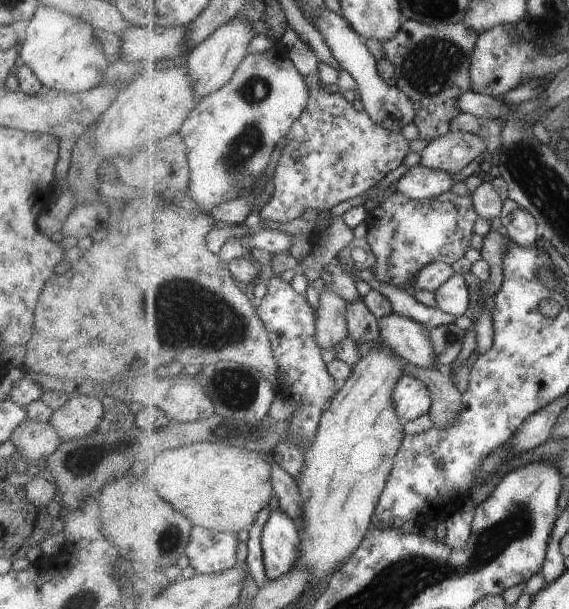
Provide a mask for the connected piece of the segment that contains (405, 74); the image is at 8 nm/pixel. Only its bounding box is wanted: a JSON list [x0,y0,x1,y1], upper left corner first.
[383,20,481,143]

